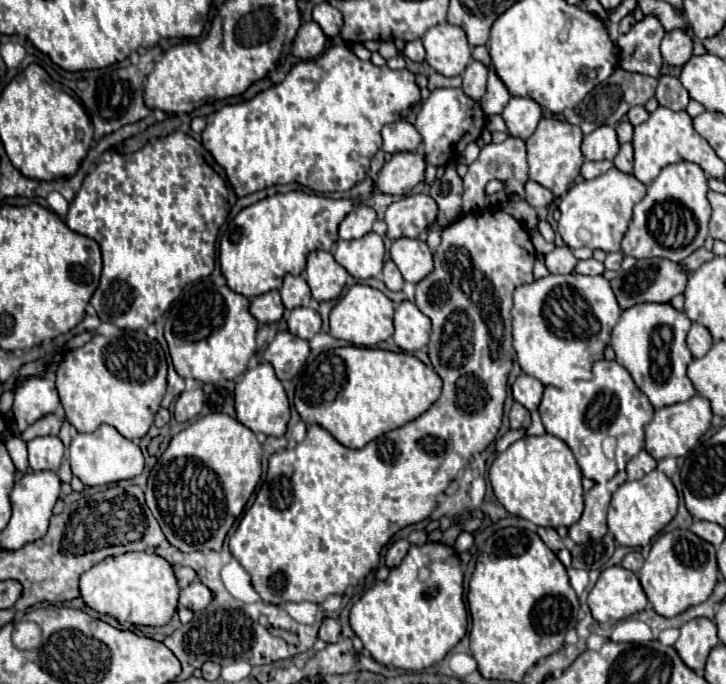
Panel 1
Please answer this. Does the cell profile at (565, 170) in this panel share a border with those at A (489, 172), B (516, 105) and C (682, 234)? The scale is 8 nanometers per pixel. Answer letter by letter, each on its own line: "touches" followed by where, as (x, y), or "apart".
A: touches (526, 159)
B: touches (536, 128)
C: apart

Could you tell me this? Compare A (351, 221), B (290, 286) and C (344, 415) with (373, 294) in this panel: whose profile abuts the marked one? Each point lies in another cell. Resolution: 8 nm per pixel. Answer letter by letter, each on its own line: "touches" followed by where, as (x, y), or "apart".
A: apart
B: apart
C: touches (361, 346)

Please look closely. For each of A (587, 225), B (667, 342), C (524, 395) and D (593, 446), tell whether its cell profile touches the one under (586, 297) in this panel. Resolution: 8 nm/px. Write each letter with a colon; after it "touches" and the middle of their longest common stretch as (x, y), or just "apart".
A: apart
B: touches (614, 326)
C: touches (534, 377)
D: touches (576, 379)

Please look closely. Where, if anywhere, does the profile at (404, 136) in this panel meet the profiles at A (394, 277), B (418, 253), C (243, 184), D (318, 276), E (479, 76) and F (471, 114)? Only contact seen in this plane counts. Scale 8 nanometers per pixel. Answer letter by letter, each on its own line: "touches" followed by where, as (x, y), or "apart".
A: apart
B: apart
C: touches (382, 128)
D: apart
E: apart
F: touches (418, 132)

